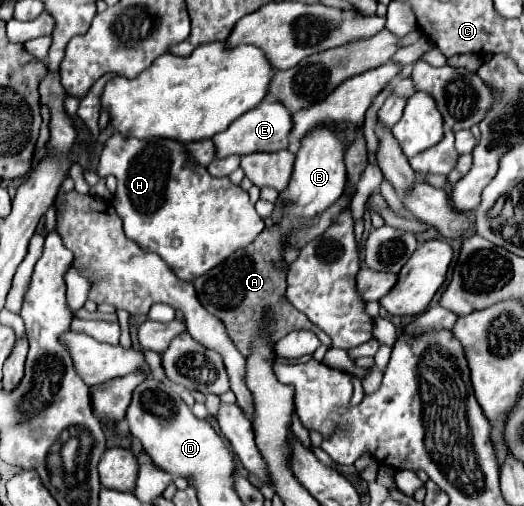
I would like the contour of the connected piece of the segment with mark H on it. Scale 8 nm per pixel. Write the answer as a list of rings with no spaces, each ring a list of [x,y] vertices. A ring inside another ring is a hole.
[[[113,133],[105,143],[105,149],[97,167],[99,176],[115,175],[115,211],[123,221],[125,235],[139,243],[143,251],[157,253],[171,271],[181,281],[193,281],[215,265],[223,263],[231,253],[249,245],[265,229],[263,221],[255,213],[255,207],[249,203],[247,191],[239,185],[233,185],[227,177],[215,179],[207,173],[205,167],[199,167],[191,157],[183,153],[183,145],[169,139],[125,139],[119,133]]]

